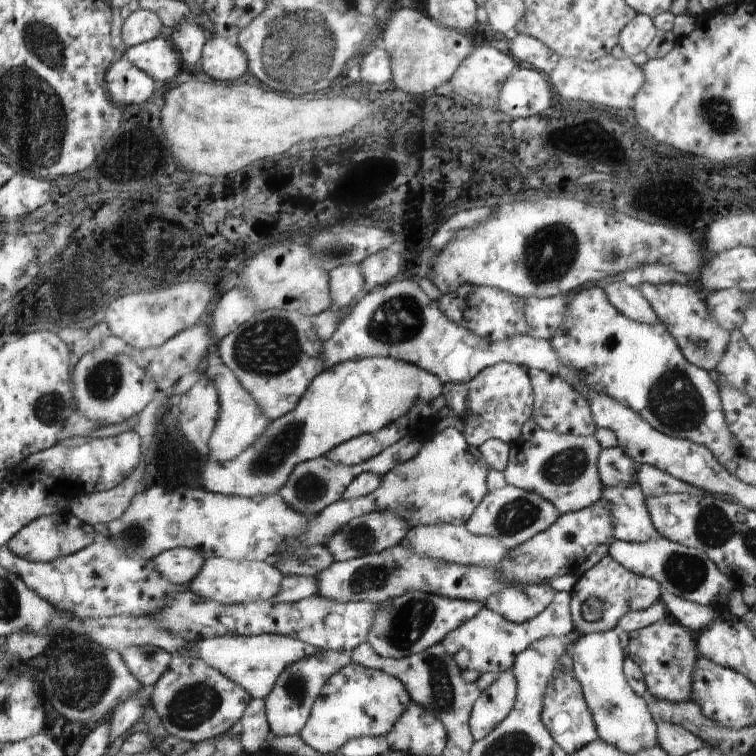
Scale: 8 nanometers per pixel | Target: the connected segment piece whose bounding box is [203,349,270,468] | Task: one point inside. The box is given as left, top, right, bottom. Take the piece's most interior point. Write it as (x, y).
(241, 422)

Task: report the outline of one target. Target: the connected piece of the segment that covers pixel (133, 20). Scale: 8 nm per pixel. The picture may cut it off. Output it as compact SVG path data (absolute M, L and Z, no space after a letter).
M139 9L126 20L122 29L124 44L129 48L154 40L162 32L162 18L150 10Z

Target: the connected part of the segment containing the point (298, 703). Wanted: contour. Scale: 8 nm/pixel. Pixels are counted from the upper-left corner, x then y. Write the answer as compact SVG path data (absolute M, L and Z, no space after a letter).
M322 651L308 659L297 661L286 667L276 682L271 694L265 699L267 721L274 735L298 735L308 720L312 705L328 678L336 675L345 666L352 663L348 651Z

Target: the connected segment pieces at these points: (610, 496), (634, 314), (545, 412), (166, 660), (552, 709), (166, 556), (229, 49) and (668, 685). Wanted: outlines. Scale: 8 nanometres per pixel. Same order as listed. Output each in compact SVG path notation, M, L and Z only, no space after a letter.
M637 482L604 486L601 498L613 517L614 539L643 543L660 536L645 505L646 496Z
M617 281L606 286L605 291L609 300L630 320L653 325L660 318L645 296L626 281Z
M540 371L531 378L534 387L534 412L532 420L545 431L554 431L564 434L592 436L597 427L585 396L560 375L550 375Z
M154 645L127 648L123 652L123 657L134 676L146 687L158 684L166 674L171 661L170 652Z
M560 670L553 675L544 698L544 710L541 712L541 720L553 735L553 739L569 755L574 754L574 752L584 748L599 737L592 713L585 701L581 684L576 680L575 674L572 674L572 670L570 672Z
M178 547L157 556L155 563L162 576L165 576L172 584L181 587L197 576L205 560L195 550Z
M210 35L201 55L198 69L214 81L232 82L249 70L246 53L238 45L230 44L225 37Z
M666 619L633 632L624 649L626 656L637 663L644 675L648 692L668 702L681 703L692 698L693 670L697 666L699 652L690 636L690 630L680 623Z

